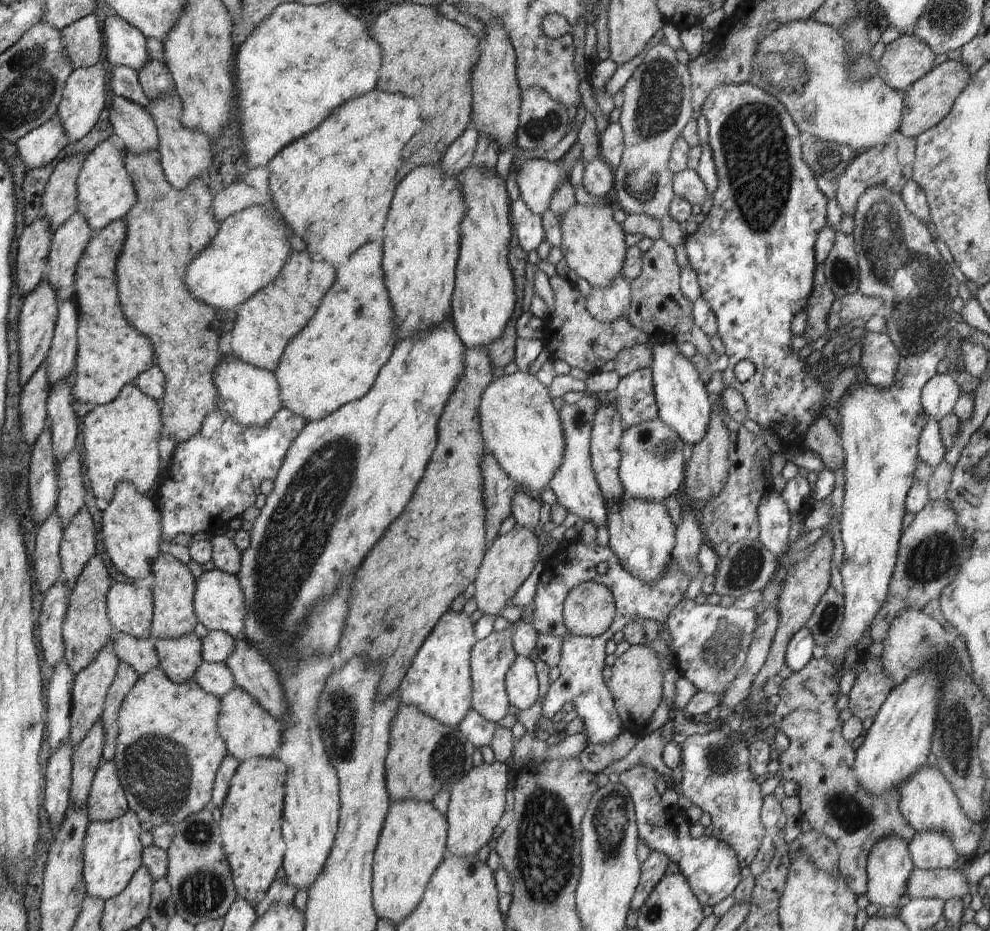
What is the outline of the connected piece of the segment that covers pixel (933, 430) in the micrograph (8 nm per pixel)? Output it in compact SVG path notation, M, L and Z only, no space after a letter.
M927 416L917 449L919 460L931 466L932 469L936 468L936 465L945 458L947 448L944 446L937 419Z

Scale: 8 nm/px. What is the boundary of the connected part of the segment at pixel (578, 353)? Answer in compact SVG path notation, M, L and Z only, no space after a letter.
M556 274L549 278L549 283L554 293L555 303L553 311L549 314L548 324L550 324L550 332L548 332L548 337L544 341L544 345L548 348L549 358L552 361L562 360L562 362L566 362L572 369L580 368L580 370L584 370L584 372L593 375L602 372L602 366L608 360L614 360L623 348L630 348L634 345L646 345L650 340L649 336L638 327L635 327L626 316L618 317L609 323L603 323L595 319L588 312L587 306L585 305L586 296L566 276L563 277Z

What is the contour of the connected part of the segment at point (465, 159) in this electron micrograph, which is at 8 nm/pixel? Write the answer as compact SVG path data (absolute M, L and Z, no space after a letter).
M473 125L462 133L459 139L456 139L441 158L441 170L449 177L458 175L468 165L471 164L473 154L477 145L478 131Z

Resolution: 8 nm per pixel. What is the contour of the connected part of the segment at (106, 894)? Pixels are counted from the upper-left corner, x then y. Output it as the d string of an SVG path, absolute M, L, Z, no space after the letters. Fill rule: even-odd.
M130 810L113 821L91 822L87 826L83 840L83 877L88 895L106 902L128 886L130 879L142 865L143 847L139 837L142 832L136 813Z

